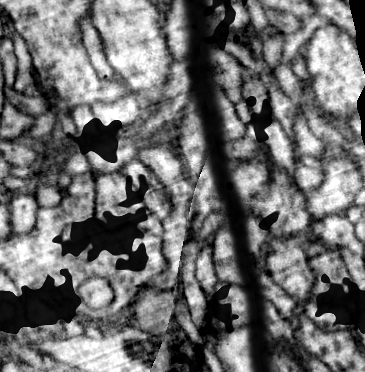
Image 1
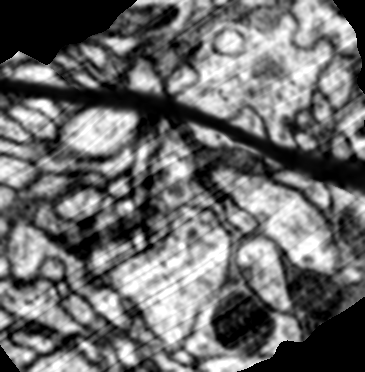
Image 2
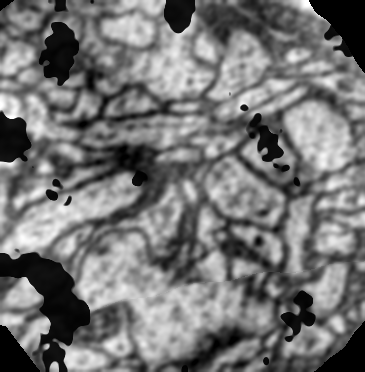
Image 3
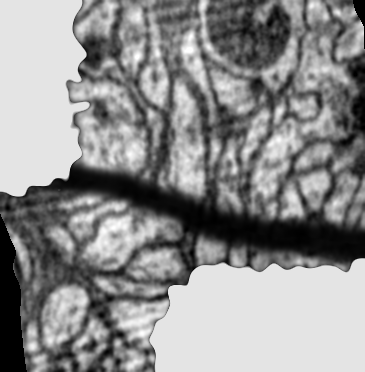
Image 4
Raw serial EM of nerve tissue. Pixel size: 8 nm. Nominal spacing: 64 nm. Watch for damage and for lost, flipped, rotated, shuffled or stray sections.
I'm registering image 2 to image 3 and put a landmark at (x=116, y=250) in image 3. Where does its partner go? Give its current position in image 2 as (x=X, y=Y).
(x=199, y=230)

